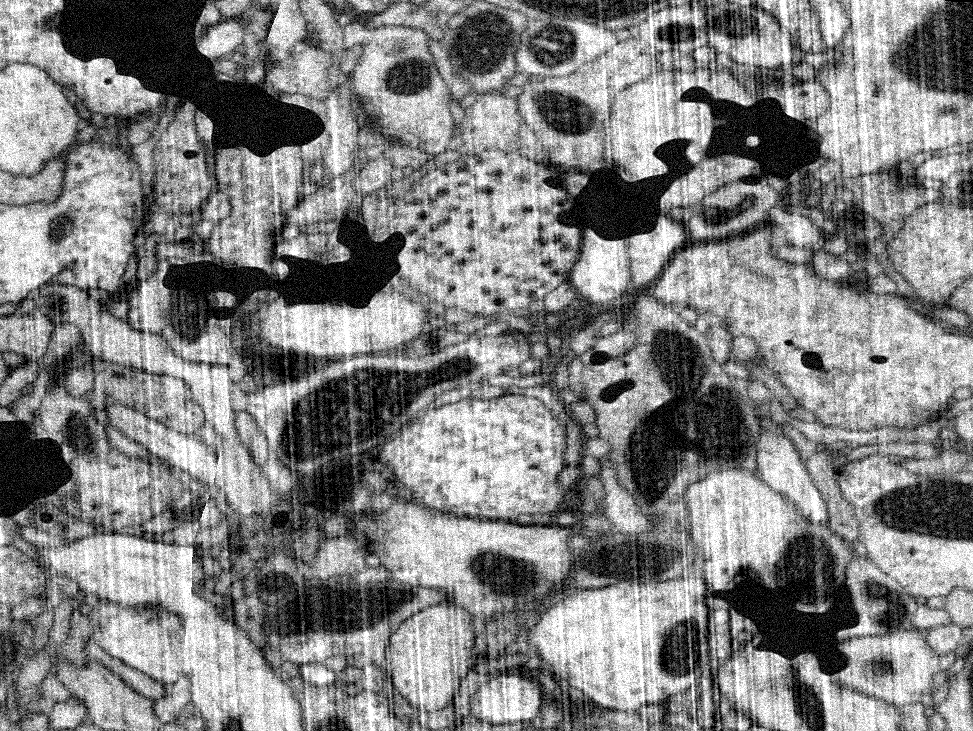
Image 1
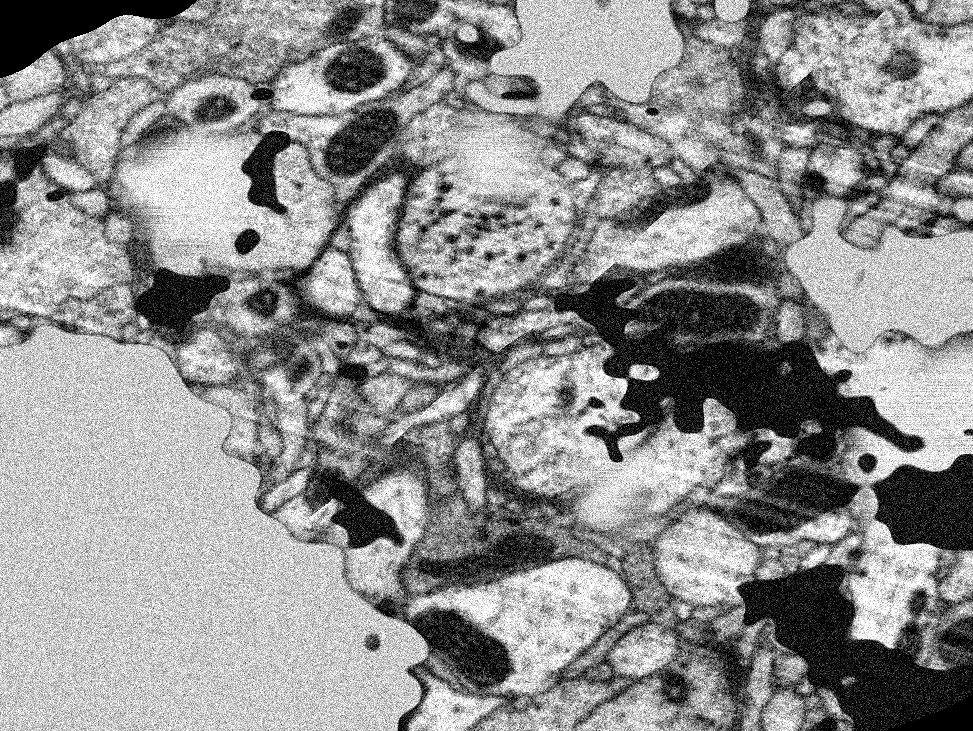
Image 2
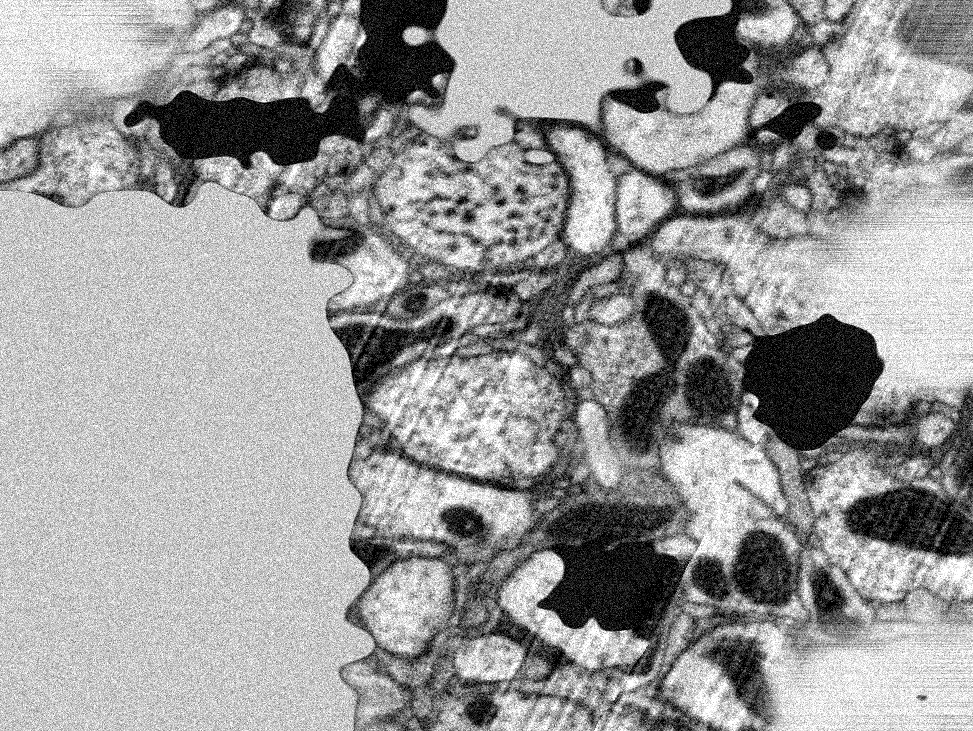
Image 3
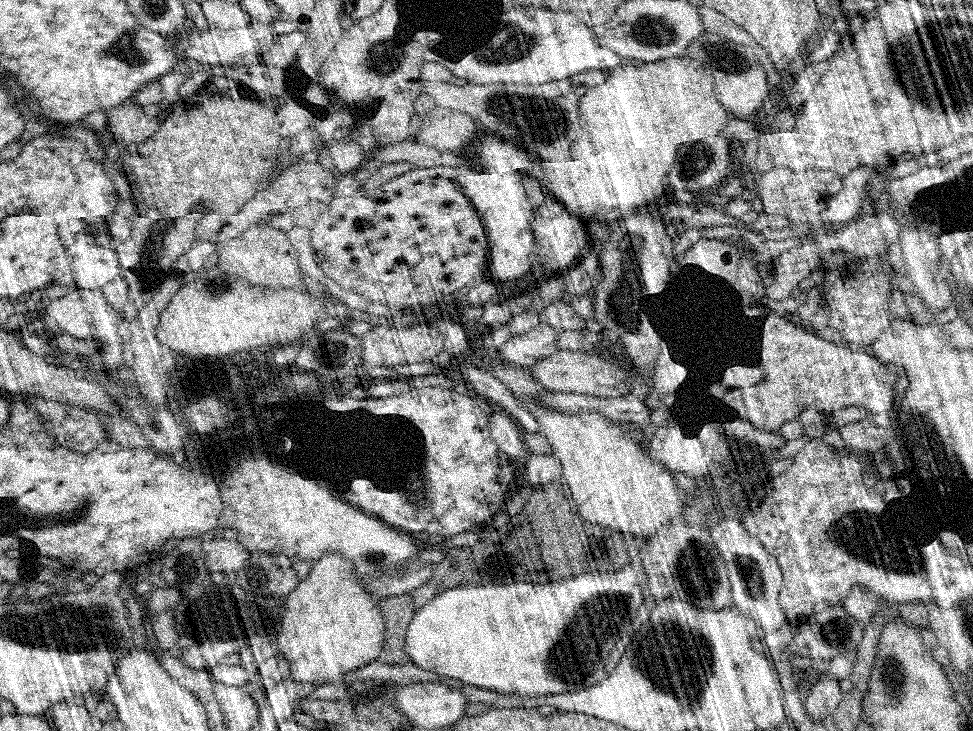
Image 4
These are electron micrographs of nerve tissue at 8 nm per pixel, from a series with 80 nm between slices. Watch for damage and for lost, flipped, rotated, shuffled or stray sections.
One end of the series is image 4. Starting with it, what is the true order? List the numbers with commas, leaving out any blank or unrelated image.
4, 2, 3, 1

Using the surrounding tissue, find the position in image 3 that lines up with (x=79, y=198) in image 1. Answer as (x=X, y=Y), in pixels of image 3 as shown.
(x=64, y=188)

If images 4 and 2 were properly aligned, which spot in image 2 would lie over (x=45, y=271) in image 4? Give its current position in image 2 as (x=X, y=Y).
(x=852, y=113)

